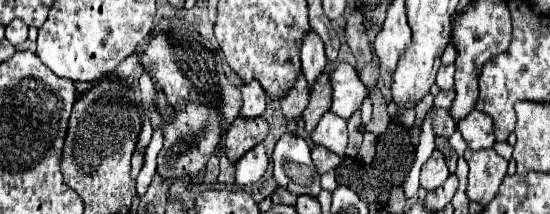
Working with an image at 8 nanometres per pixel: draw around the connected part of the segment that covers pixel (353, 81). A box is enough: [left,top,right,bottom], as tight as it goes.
[330,63,368,119]

